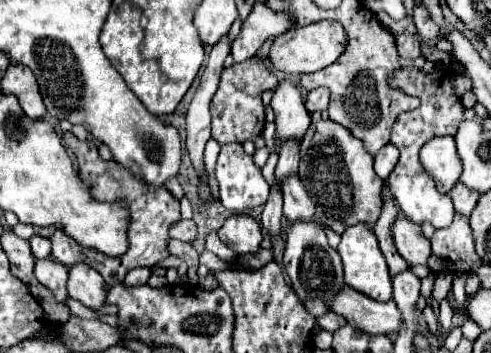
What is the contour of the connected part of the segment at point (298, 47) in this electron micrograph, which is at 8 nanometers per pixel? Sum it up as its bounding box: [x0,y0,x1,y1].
[270,20,348,74]

